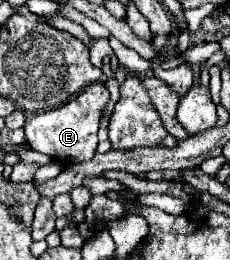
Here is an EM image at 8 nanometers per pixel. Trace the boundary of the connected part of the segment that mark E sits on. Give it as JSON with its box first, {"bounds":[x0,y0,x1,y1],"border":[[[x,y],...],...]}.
{"bounds":[24,82,110,164],"border":[[[96,82],[96,84],[88,86],[84,92],[80,92],[76,98],[66,102],[62,108],[38,112],[24,126],[30,148],[36,152],[48,154],[50,158],[56,158],[64,164],[90,160],[96,154],[96,146],[98,146],[96,134],[98,134],[100,120],[104,116],[104,108],[106,108],[108,100],[110,100],[110,92],[106,90],[106,86],[102,82]]]}

